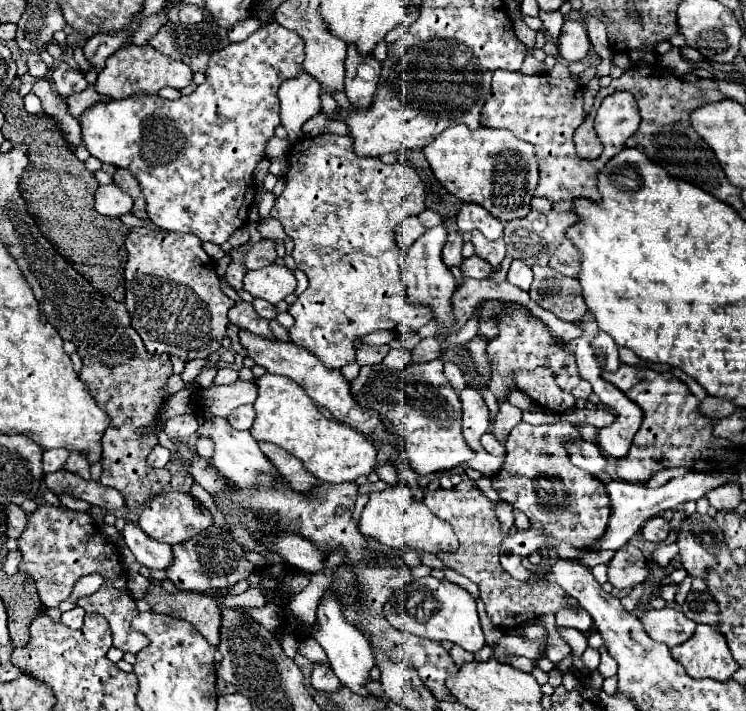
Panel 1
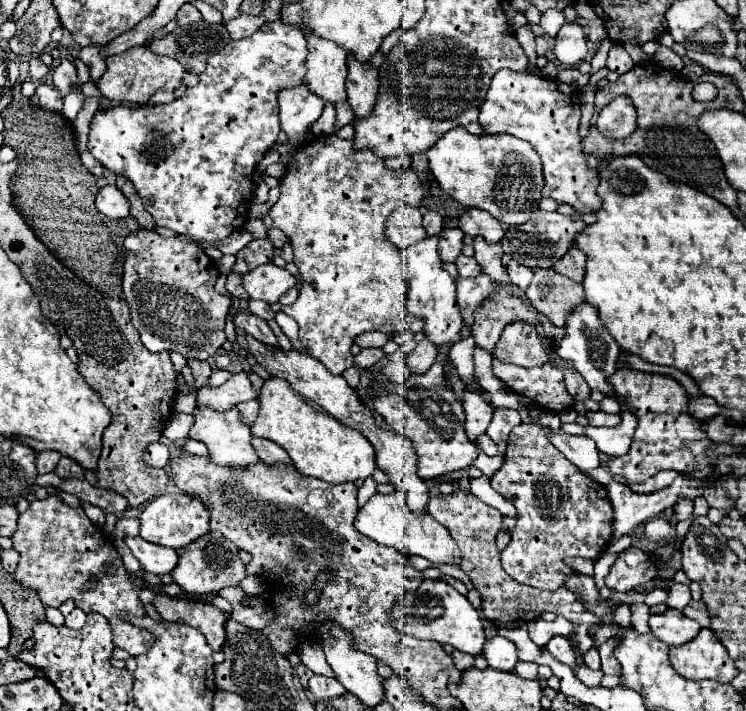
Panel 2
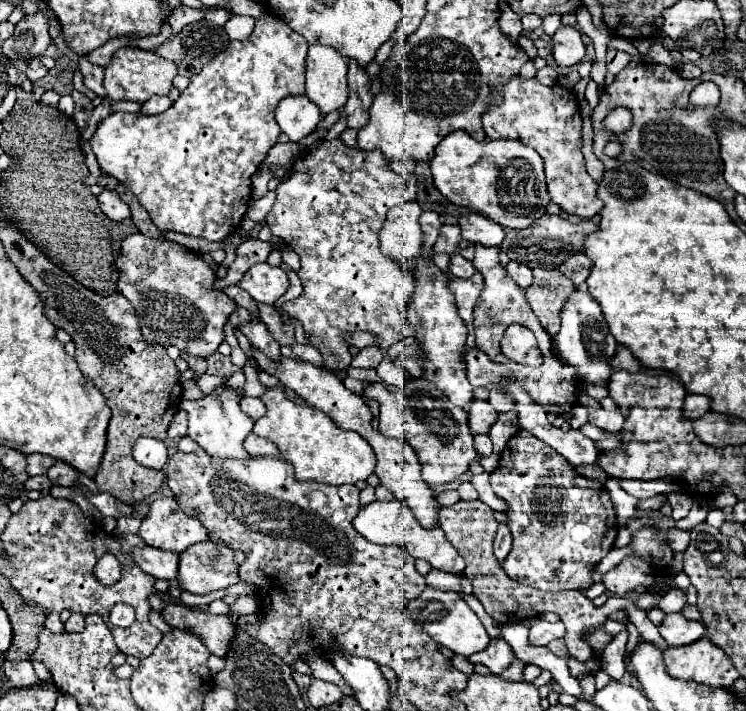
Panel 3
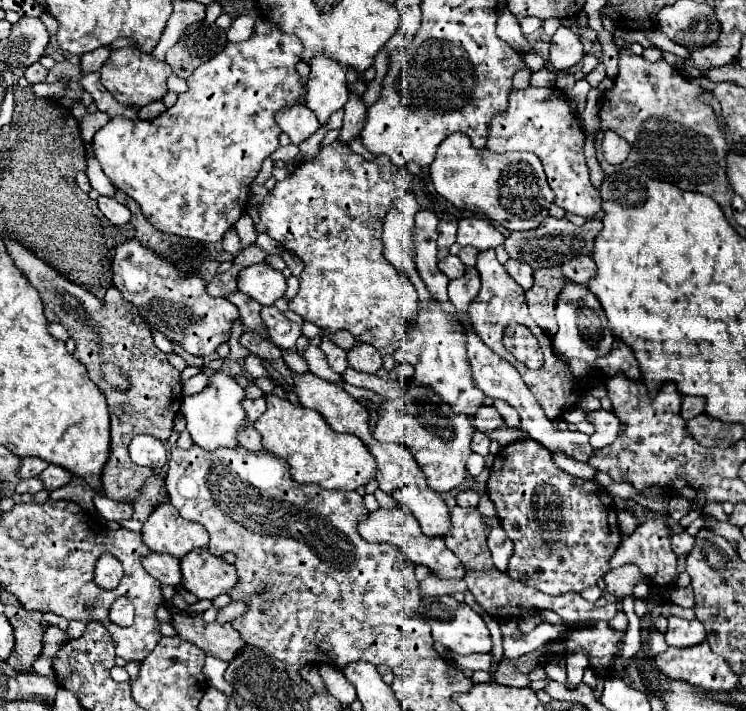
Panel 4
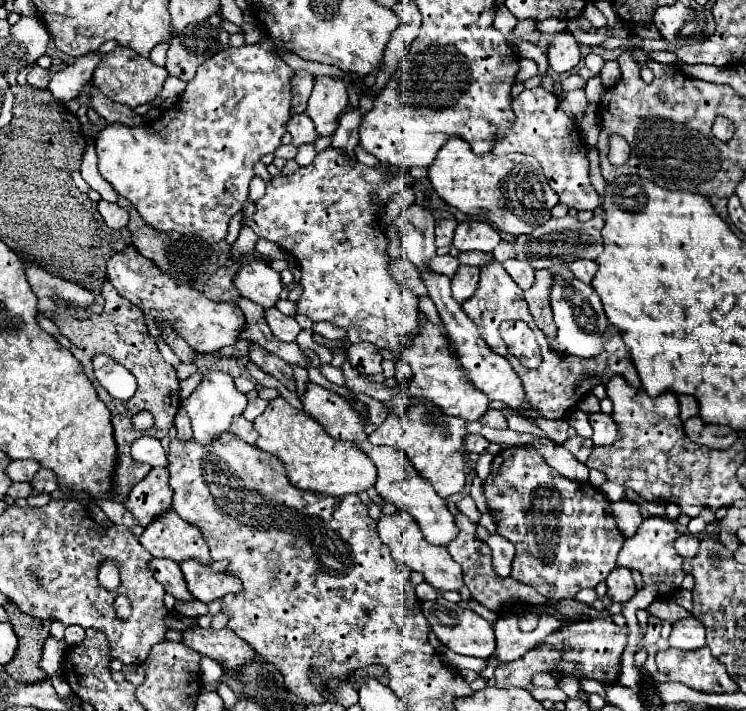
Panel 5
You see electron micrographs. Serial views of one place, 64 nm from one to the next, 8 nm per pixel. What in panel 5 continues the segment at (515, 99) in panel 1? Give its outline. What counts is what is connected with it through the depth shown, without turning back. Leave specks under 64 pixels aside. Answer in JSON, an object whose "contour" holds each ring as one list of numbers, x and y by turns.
{"contour":[[542,86,524,90,514,102,512,108,516,112,514,126,496,142,492,154,506,156,512,152,522,152,534,156,542,168,548,184,560,196,560,202,568,204,576,210,594,210,600,204,598,192,590,184,588,178,588,160,584,152,584,142,580,140,580,132,572,118,568,118,560,110,558,96,546,92]]}

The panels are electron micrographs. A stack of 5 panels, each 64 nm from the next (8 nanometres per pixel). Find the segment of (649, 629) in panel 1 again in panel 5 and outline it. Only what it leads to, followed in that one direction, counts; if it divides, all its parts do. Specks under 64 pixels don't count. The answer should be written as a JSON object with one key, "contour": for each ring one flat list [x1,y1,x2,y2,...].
{"contour":[[694,616,678,620,676,624,672,624,672,634,668,642,672,648,678,650,700,650,706,646,704,626]]}

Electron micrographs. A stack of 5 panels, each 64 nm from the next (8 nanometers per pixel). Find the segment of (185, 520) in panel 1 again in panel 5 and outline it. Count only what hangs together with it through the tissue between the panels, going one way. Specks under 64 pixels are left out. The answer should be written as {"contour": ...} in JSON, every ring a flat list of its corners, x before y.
{"contour":[[172,508,146,526,138,540,154,558,170,558,178,564,184,560,198,560,202,564,212,562,200,530,186,524]]}

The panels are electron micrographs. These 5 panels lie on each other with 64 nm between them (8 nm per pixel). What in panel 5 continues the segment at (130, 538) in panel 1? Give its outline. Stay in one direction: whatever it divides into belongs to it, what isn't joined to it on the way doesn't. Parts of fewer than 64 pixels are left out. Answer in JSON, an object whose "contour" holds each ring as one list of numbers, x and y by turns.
{"contour":[[154,558,150,562,150,568,154,572,154,578,164,586,168,594,172,594,176,600,188,602,194,600,194,596,188,592,180,564,174,564,174,560,168,558]]}

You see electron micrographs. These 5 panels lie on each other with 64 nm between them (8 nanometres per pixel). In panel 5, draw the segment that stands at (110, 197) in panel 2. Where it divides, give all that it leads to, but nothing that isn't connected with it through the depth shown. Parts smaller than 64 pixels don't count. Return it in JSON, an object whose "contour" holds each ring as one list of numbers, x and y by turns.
{"contour":[[100,200,100,202,98,202,98,212,100,212,100,216,104,218,104,222,106,222,110,228,114,228,114,230,124,228,124,226,128,224,128,212,126,212,124,208,120,208,118,204,110,204,110,202,106,202,106,200]]}

